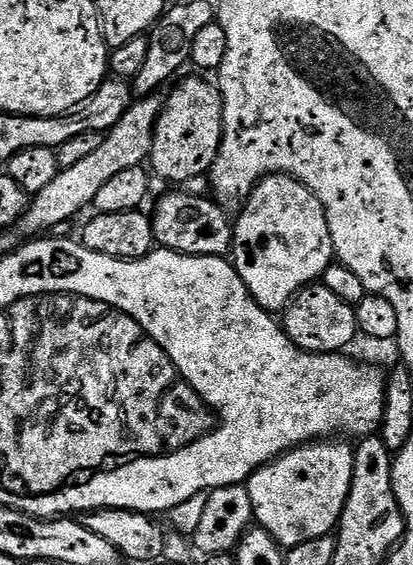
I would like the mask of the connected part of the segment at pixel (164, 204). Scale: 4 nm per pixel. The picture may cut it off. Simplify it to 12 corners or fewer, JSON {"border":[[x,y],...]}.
{"border":[[166,193],[154,240],[188,257],[226,257],[232,217],[206,195]]}

